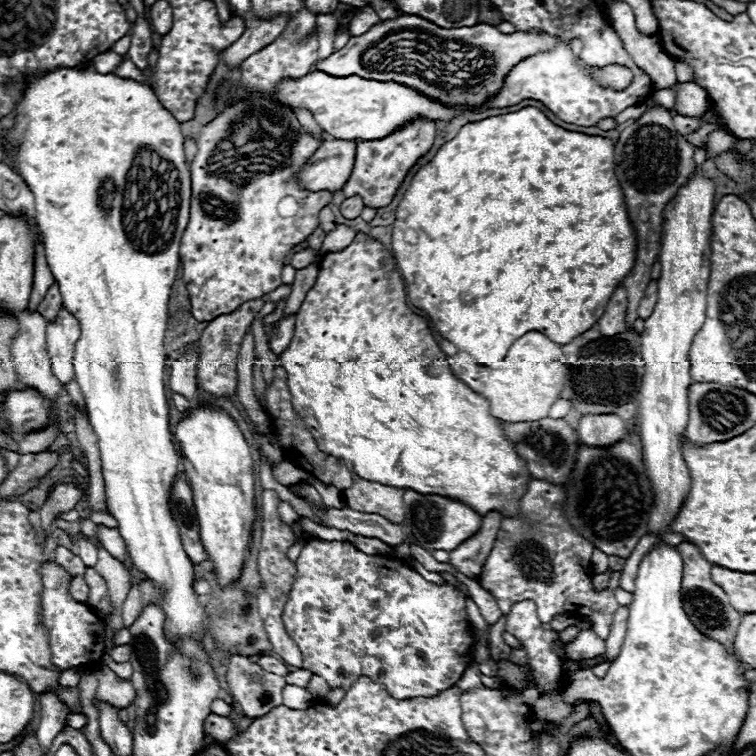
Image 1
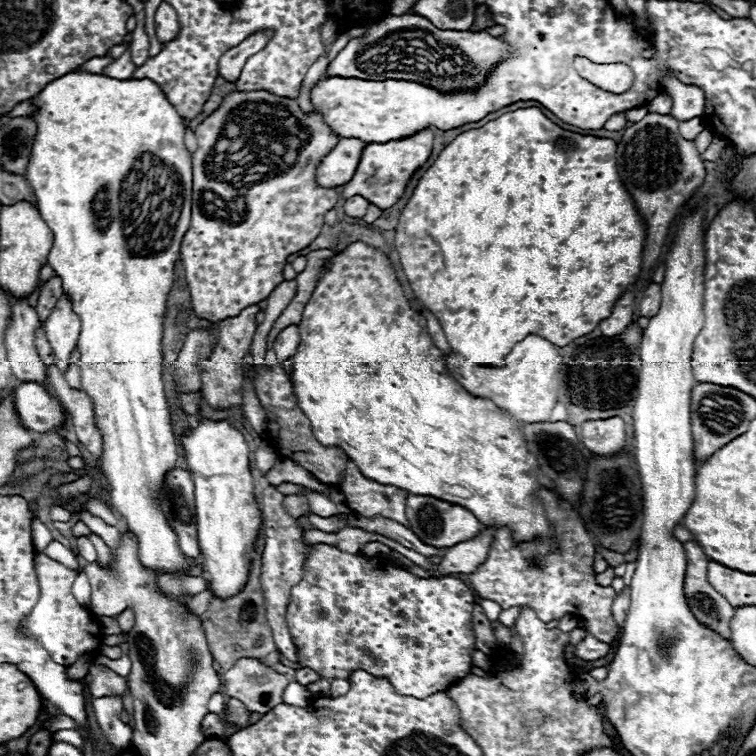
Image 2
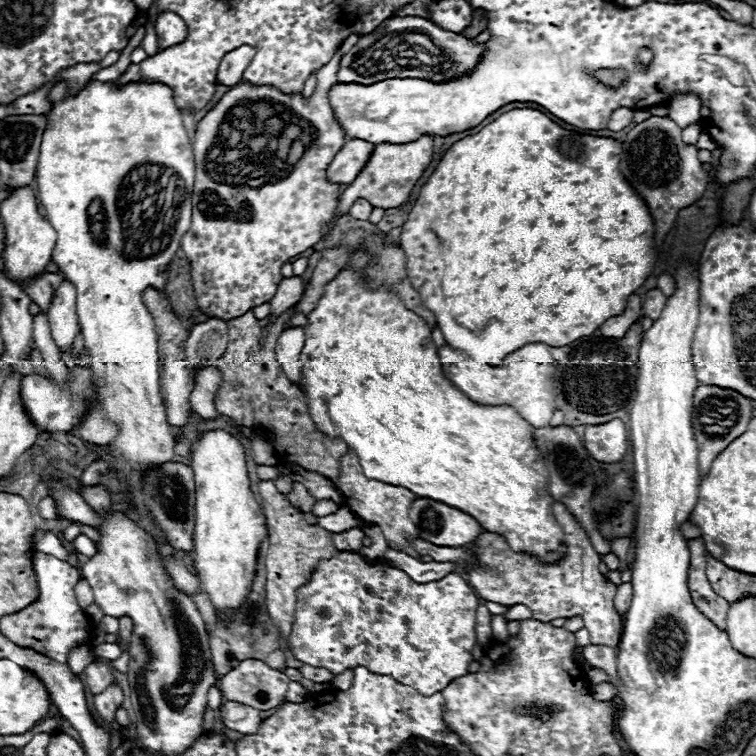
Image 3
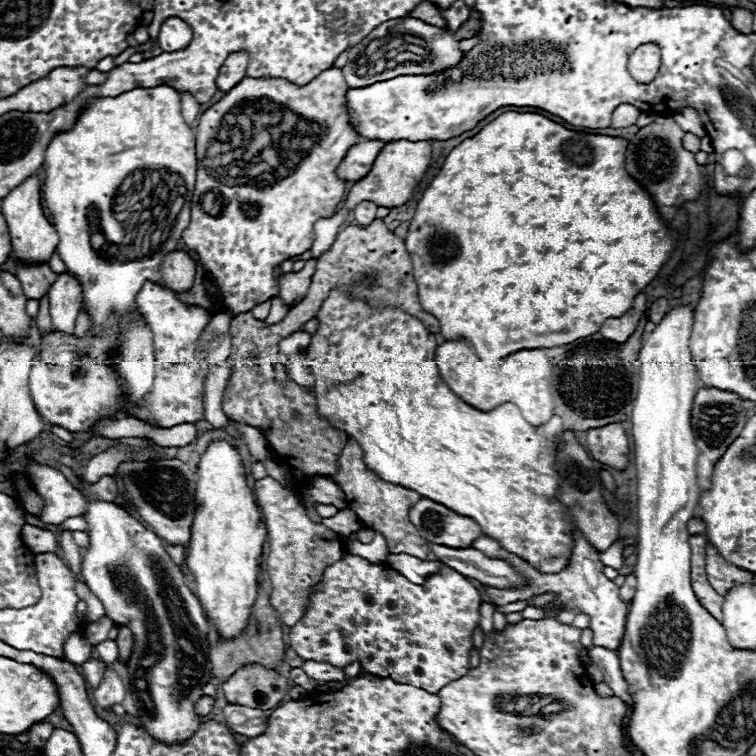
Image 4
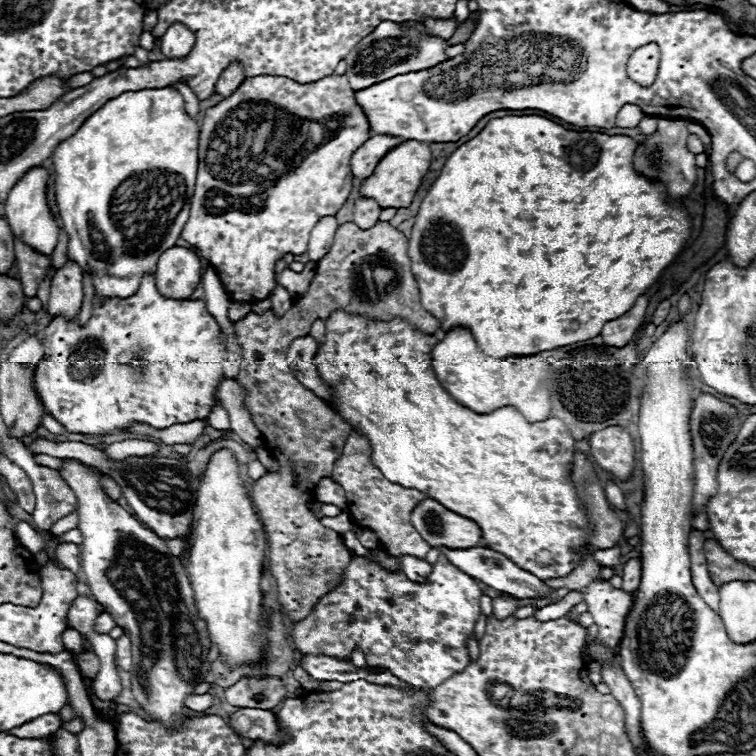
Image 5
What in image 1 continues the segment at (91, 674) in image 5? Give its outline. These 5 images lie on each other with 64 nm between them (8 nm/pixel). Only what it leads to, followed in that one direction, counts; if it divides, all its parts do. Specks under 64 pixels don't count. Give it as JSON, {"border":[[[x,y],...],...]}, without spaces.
{"border":[[[102,666],[100,670],[96,670],[96,674],[98,674],[98,690],[96,690],[98,700],[110,702],[118,710],[134,704],[136,694],[134,694],[132,682],[118,678],[108,666]]]}

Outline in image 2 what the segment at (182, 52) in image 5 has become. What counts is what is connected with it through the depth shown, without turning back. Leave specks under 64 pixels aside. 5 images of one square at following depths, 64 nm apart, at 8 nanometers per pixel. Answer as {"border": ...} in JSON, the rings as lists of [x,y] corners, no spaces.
{"border":[[[162,2],[156,10],[156,36],[160,42],[168,42],[178,34],[178,16],[168,2]]]}

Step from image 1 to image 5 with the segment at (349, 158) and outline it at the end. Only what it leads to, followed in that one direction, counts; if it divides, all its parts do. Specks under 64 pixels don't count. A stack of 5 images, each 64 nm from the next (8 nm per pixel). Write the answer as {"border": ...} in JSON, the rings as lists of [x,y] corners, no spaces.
{"border":[[[372,136],[368,138],[350,158],[350,172],[354,178],[368,178],[376,164],[380,162],[380,158],[394,146],[398,146],[402,140],[400,138],[392,138],[392,136]]]}

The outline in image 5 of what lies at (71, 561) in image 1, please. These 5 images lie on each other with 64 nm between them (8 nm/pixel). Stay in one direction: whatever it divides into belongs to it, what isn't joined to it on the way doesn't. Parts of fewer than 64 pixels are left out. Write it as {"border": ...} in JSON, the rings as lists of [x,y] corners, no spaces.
{"border":[[[20,522],[16,526],[16,536],[28,550],[46,550],[48,548],[48,540],[44,538],[44,534],[26,522]]]}

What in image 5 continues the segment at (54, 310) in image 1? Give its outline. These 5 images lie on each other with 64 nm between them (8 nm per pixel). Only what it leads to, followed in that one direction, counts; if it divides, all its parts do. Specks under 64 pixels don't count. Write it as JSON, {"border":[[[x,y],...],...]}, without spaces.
{"border":[[[14,242],[14,250],[16,250],[16,264],[18,264],[18,274],[20,274],[20,282],[22,282],[22,290],[28,298],[34,298],[38,292],[40,282],[46,278],[48,268],[50,268],[50,258],[36,254],[34,250],[30,250],[28,246],[24,246],[22,242]]]}

